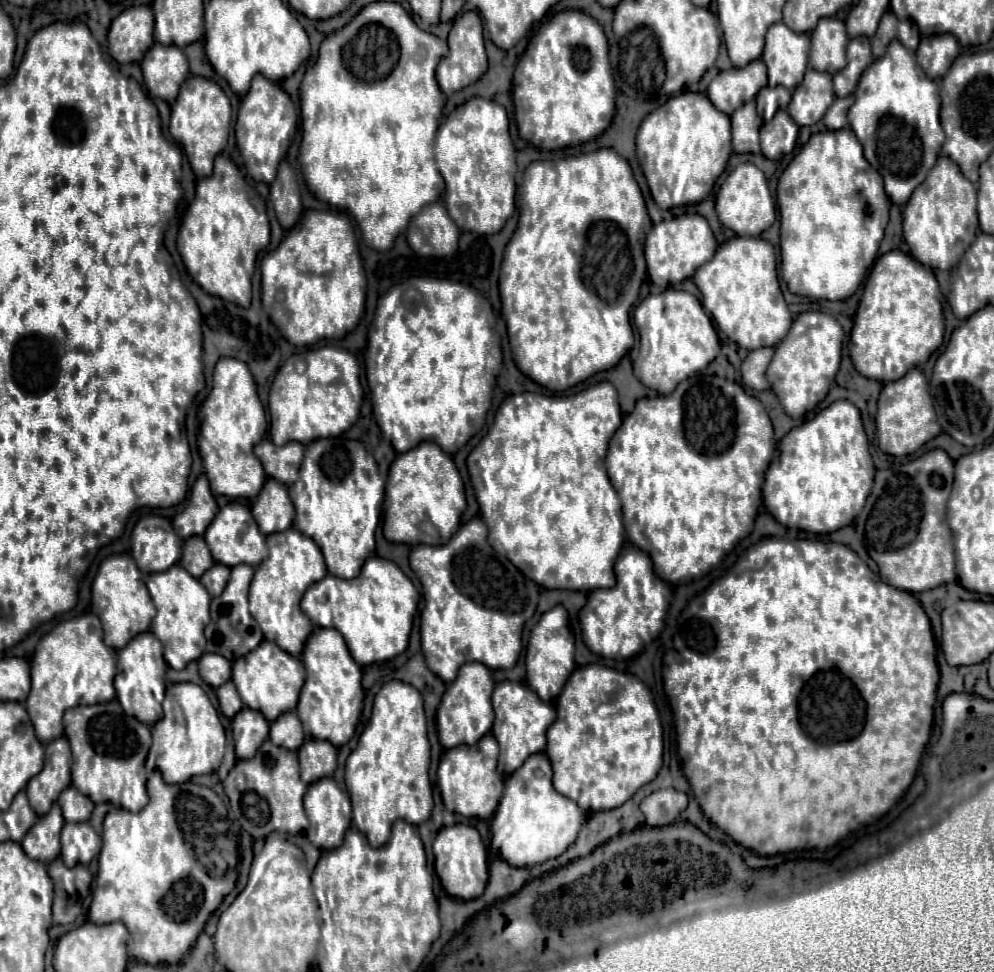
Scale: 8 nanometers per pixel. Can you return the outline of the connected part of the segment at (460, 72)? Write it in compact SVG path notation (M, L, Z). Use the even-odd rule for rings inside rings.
M464 12L454 20L454 26L448 34L448 54L440 60L436 68L436 80L444 94L452 94L456 90L462 90L464 86L476 82L488 68L486 50L484 50L484 36L482 36L482 22L478 12Z

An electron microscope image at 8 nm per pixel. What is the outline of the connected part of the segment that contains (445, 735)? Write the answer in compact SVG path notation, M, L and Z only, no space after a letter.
M464 664L458 672L458 678L448 686L442 702L438 706L436 724L440 744L450 750L460 744L476 744L484 734L490 732L494 712L490 708L490 692L494 690L494 680L490 670L484 664Z

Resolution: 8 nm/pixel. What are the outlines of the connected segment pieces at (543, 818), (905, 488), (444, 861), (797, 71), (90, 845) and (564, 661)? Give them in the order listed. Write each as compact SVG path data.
M538 752L506 780L504 796L492 818L492 848L500 852L510 866L530 868L560 856L576 840L584 822L586 812L574 800L552 788L550 760Z
M938 448L896 470L876 472L870 494L870 504L874 506L866 522L866 544L886 584L908 592L924 592L956 580L952 530L944 522L952 480L954 462Z
M454 824L442 828L432 846L434 872L450 896L460 900L472 900L482 896L488 882L487 848L478 830L466 824Z
M778 22L768 28L762 62L768 68L768 86L784 86L794 90L808 68L810 38L792 32L786 24Z
M66 822L62 828L62 860L68 868L76 864L88 864L98 856L102 848L102 838L94 832L88 822Z
M562 606L548 610L532 628L526 646L526 670L528 686L534 688L534 692L538 692L538 696L542 696L544 702L554 704L566 678L574 670L574 636L570 632L568 612Z

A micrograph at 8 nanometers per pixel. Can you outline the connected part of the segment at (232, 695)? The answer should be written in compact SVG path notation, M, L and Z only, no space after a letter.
M228 680L226 684L222 684L222 686L218 688L216 694L218 694L218 704L220 704L222 714L228 716L228 718L234 718L236 712L242 708L242 700L240 700L240 696L238 696L234 684Z

